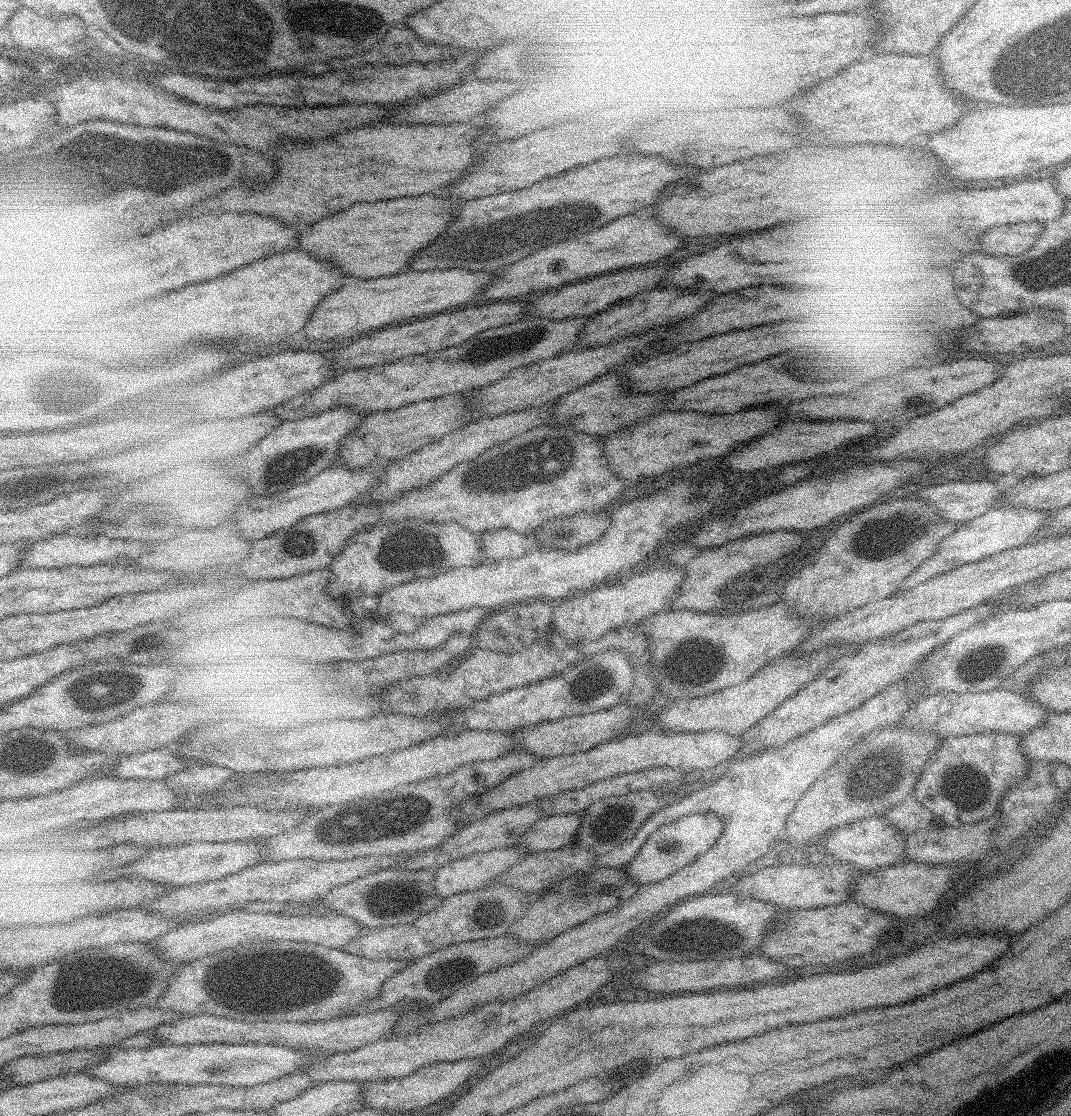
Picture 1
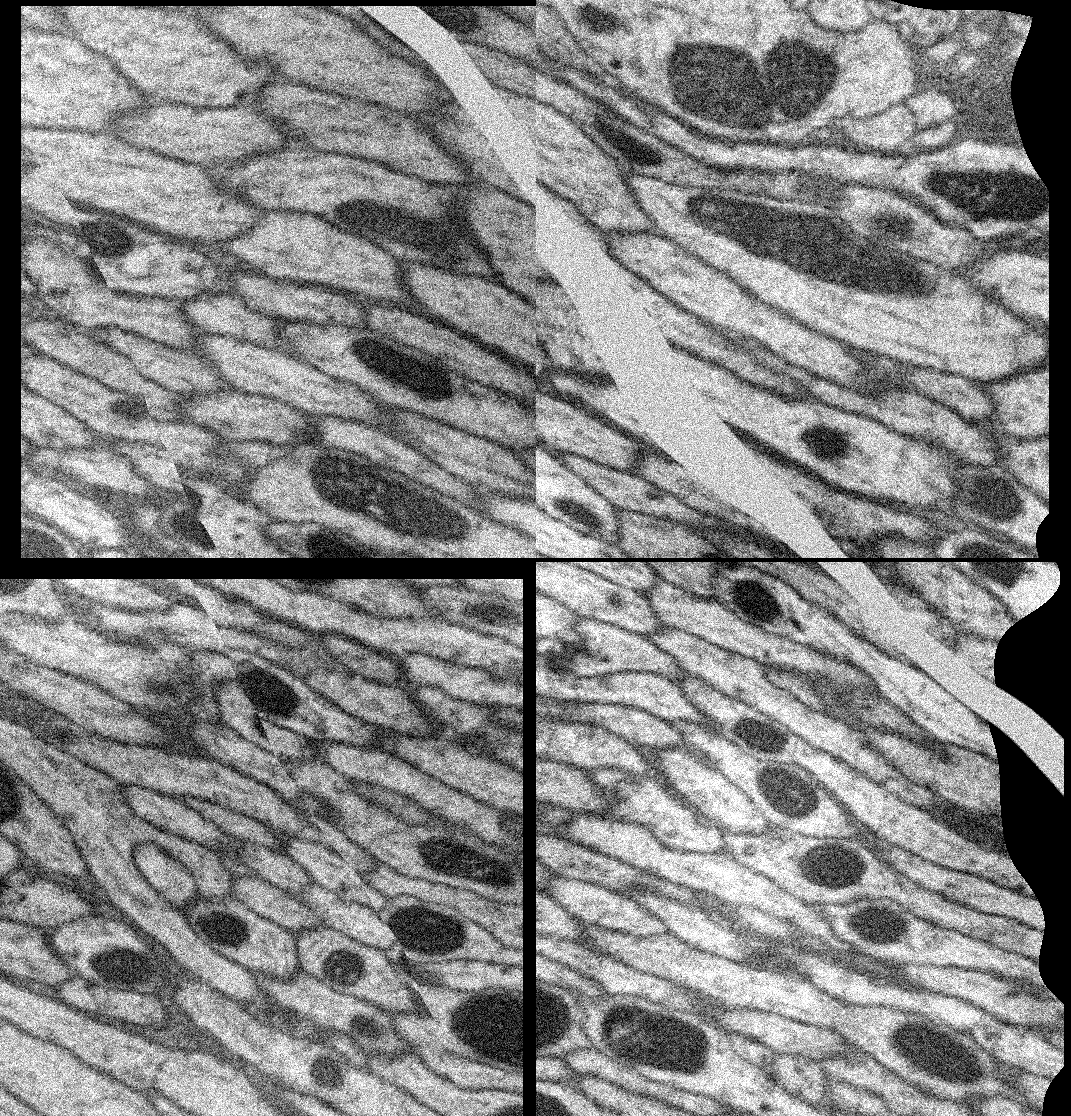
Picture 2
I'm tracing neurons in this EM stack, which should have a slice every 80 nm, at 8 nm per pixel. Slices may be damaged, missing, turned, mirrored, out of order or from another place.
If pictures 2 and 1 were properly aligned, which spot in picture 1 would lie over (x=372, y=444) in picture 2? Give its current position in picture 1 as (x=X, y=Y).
(x=527, y=416)

